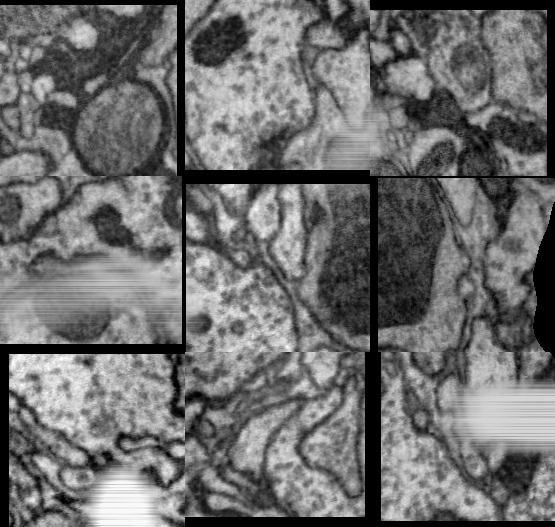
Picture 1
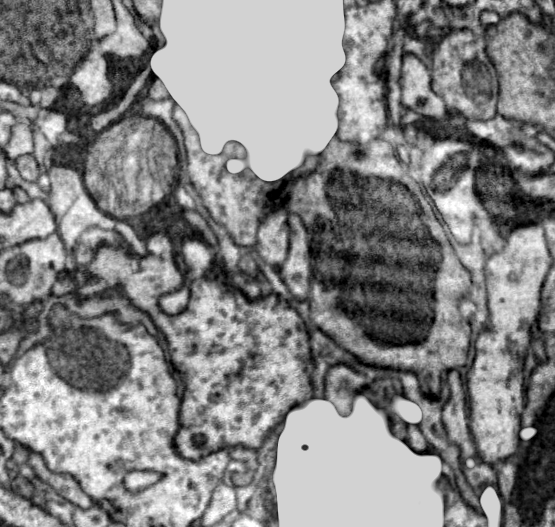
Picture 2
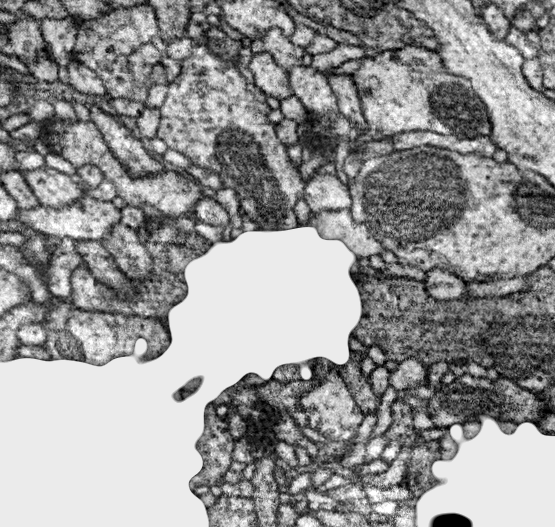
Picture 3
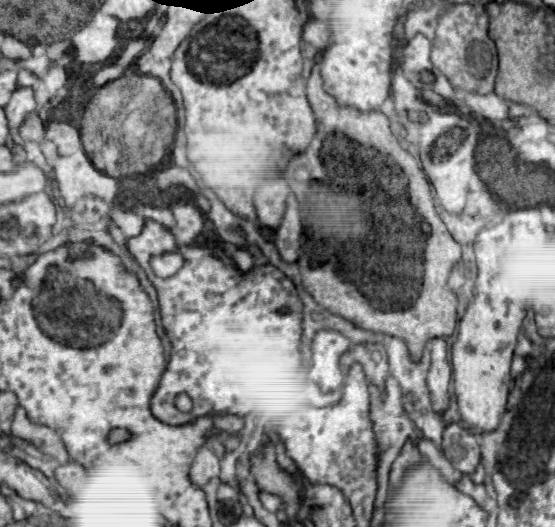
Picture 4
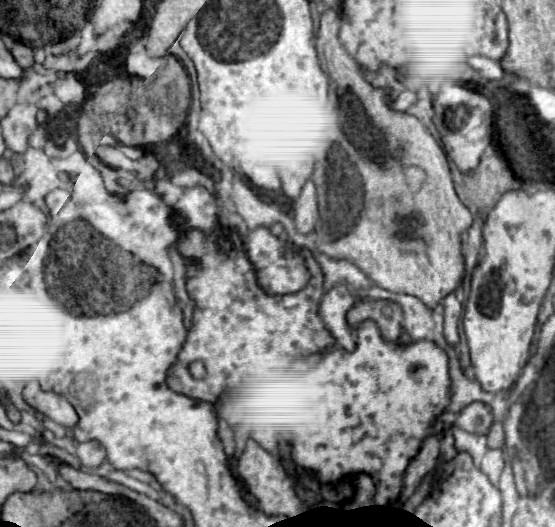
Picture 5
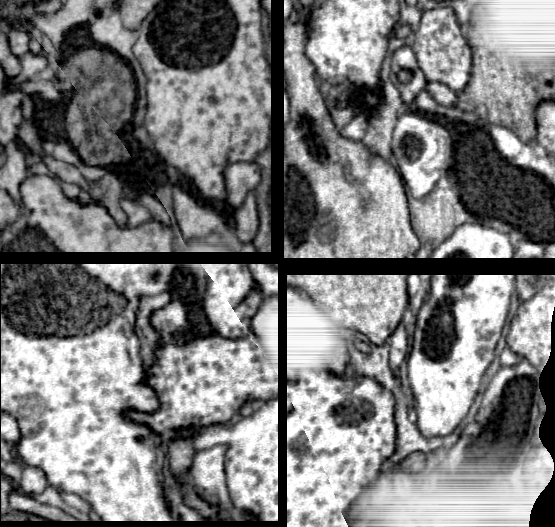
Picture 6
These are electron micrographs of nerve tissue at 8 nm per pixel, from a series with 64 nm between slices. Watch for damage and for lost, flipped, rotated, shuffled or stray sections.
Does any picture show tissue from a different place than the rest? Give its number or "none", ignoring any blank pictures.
3

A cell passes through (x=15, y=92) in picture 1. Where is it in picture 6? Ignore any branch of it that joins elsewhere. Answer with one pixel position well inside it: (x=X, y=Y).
(x=3, y=117)

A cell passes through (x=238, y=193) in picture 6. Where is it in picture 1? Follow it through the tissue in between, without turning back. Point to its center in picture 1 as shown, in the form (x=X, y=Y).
(x=263, y=218)

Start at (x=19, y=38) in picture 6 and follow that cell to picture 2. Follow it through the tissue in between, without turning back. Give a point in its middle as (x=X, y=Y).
(x=3, y=90)

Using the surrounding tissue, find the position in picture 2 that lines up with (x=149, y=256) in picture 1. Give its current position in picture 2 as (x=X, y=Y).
(x=163, y=304)

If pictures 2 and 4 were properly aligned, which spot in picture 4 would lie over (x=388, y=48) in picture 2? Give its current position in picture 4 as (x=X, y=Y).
(x=391, y=20)

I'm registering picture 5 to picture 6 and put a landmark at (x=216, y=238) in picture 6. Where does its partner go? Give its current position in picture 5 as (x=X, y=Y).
(x=280, y=230)

